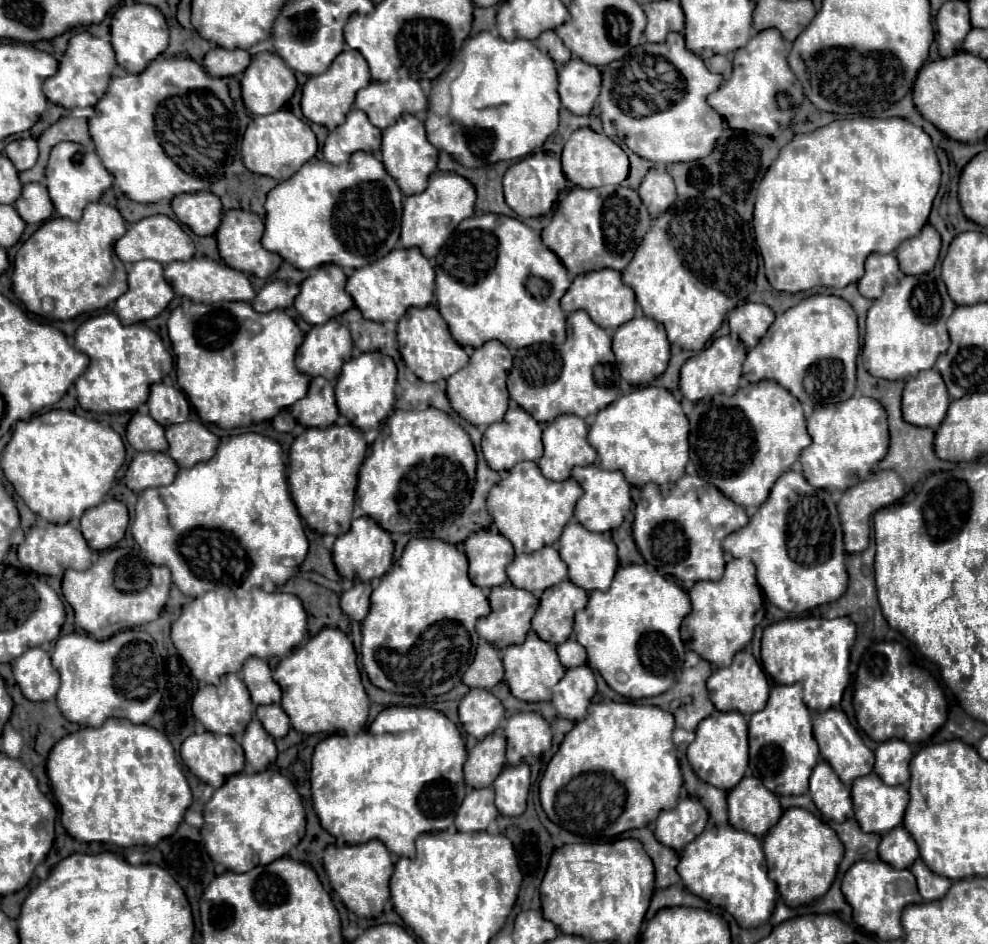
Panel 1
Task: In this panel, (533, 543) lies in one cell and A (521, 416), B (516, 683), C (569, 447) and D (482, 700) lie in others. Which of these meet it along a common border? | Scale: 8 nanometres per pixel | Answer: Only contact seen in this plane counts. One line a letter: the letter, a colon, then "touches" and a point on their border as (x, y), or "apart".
A: touches (521, 462)
B: apart
C: touches (549, 478)
D: apart

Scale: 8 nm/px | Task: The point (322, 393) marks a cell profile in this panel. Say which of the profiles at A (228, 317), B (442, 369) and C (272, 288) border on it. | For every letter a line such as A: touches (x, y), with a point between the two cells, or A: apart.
A: touches (304, 395)
B: apart
C: apart

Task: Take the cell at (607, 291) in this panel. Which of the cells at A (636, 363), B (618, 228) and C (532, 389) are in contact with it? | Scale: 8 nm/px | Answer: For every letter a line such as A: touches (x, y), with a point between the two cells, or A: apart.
A: touches (622, 324)
B: touches (597, 269)
C: touches (591, 319)

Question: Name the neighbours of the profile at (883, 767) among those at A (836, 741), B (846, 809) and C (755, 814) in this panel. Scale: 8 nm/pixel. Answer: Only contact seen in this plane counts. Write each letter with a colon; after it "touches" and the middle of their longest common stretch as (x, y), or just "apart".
A: touches (874, 761)
B: apart
C: apart

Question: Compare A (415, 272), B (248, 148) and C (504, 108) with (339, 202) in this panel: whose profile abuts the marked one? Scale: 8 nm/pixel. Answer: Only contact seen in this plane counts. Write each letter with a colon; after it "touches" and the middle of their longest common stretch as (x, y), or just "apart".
A: touches (375, 260)
B: touches (297, 170)
C: apart

